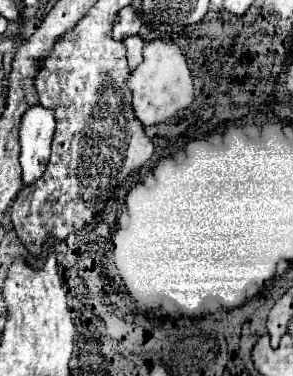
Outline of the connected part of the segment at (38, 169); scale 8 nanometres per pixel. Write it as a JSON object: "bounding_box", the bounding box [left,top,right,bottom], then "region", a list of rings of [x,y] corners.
{"bounding_box":[20,105,54,185],"region":[[[42,105],[30,107],[22,119],[20,131],[20,165],[22,165],[22,183],[30,185],[42,177],[48,157],[50,143],[54,133],[54,113],[46,111]]]}

